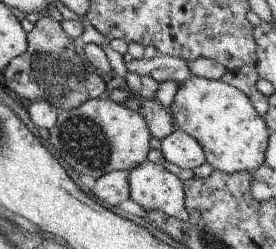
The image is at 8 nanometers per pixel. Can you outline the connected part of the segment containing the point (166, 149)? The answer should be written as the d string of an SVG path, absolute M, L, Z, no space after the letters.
M177 128L161 141L162 155L165 159L181 168L197 168L206 162L202 145L185 130Z

